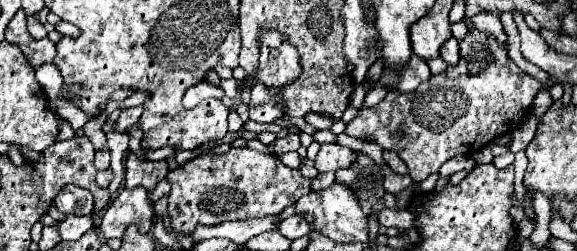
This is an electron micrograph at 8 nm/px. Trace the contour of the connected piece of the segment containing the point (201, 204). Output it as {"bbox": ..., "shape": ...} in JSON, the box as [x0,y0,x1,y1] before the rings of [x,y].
{"bbox":[168,147,334,235],"shape":[[[230,147],[230,151],[222,155],[202,153],[194,157],[170,171],[168,181],[172,185],[168,203],[172,227],[190,235],[196,223],[216,225],[234,219],[278,215],[306,193],[328,189],[334,183],[334,173],[320,173],[316,179],[306,179],[298,169],[284,165],[274,153],[260,153],[250,147]]]}

